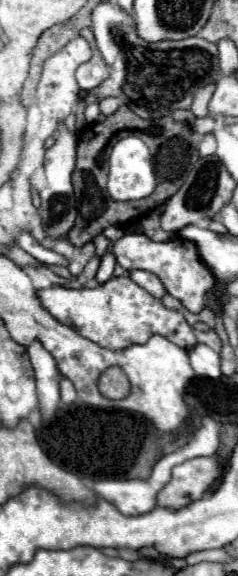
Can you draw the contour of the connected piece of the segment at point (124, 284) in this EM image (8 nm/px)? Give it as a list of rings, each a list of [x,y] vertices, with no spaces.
[[[128,277],[108,279],[96,287],[50,287],[36,291],[42,307],[62,325],[72,327],[82,337],[98,343],[106,349],[124,349],[134,343],[146,343],[150,335],[168,335],[182,349],[192,349],[198,341],[194,329],[186,323],[180,311],[168,309],[160,299],[154,299],[148,291],[138,287]]]

